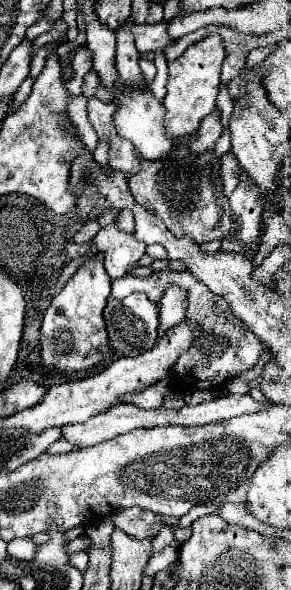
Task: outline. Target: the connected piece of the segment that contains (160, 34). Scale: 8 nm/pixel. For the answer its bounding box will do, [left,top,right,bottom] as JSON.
[132,20,174,54]

